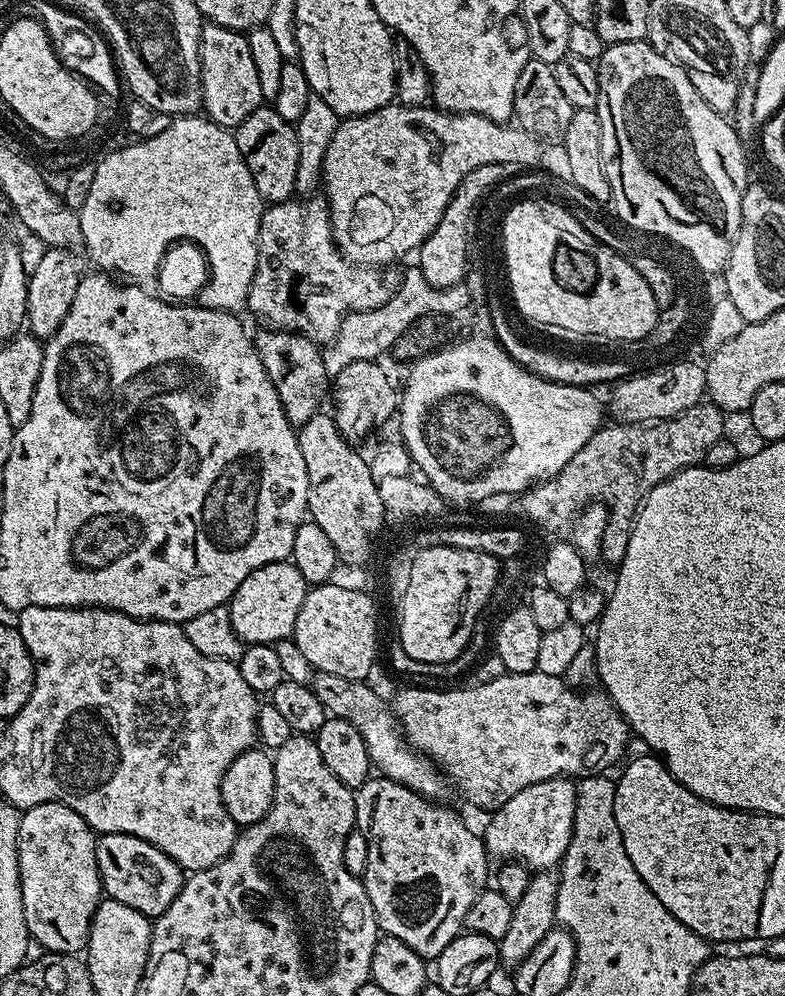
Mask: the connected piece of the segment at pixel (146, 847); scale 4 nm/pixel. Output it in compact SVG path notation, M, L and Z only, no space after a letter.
M103 833L96 841L96 857L103 895L114 902L122 902L122 906L130 906L130 910L138 910L138 914L149 918L160 916L166 906L178 898L186 879L184 869L178 866L178 862L174 862L174 858L162 854L162 850L150 842L134 838L130 834Z

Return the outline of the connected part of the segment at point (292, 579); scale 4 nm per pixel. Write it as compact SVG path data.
M291 559L258 566L254 574L246 574L246 578L242 578L238 590L234 590L232 599L227 603L234 634L245 645L274 646L279 640L289 639L298 622L298 610L302 610L302 602L309 587L306 578L298 574L298 566L294 566Z

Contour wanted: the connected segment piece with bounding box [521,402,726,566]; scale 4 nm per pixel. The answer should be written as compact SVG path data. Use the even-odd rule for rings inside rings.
M701 402L669 420L653 420L651 424L612 422L609 428L601 426L557 476L523 493L521 513L540 524L548 524L551 520L568 522L585 505L600 501L608 508L603 559L609 560L612 566L619 565L630 542L632 521L650 490L683 468L697 467L706 450L710 450L714 442L725 439L724 420L725 413L716 404Z

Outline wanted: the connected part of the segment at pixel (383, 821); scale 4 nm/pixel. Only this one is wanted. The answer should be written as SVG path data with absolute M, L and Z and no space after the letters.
M370 778L361 788L355 789L354 795L356 828L365 836L369 847L362 879L379 931L398 938L398 942L404 942L419 956L434 958L442 954L452 939L460 935L466 910L470 910L474 898L485 887L484 879L490 876L490 857L484 849L481 833L471 832L463 818L443 808L443 803L420 796L393 780Z

